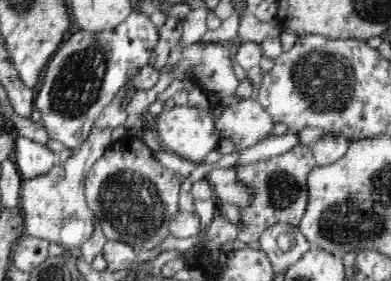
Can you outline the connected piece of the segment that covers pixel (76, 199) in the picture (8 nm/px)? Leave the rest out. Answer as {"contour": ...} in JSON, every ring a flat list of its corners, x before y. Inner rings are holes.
{"contour":[[128,82,117,91,113,100,94,121,84,144,71,158,64,163,57,162,48,173,41,173,40,176,23,180,18,209,23,214,25,231,30,235,54,241,66,248,80,248,92,237,95,221,93,210,89,208,85,198,85,177,94,162,102,157,112,143,110,139,112,130,126,121,127,110,124,110,120,103,126,91,134,88,136,88,136,82]]}

